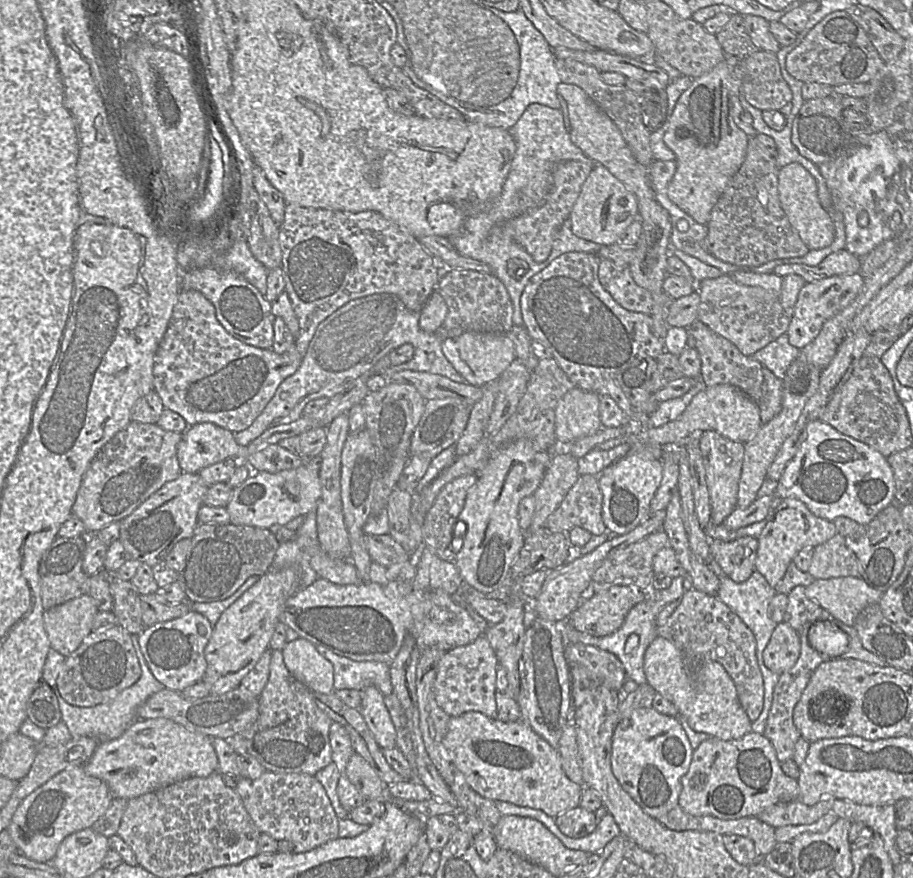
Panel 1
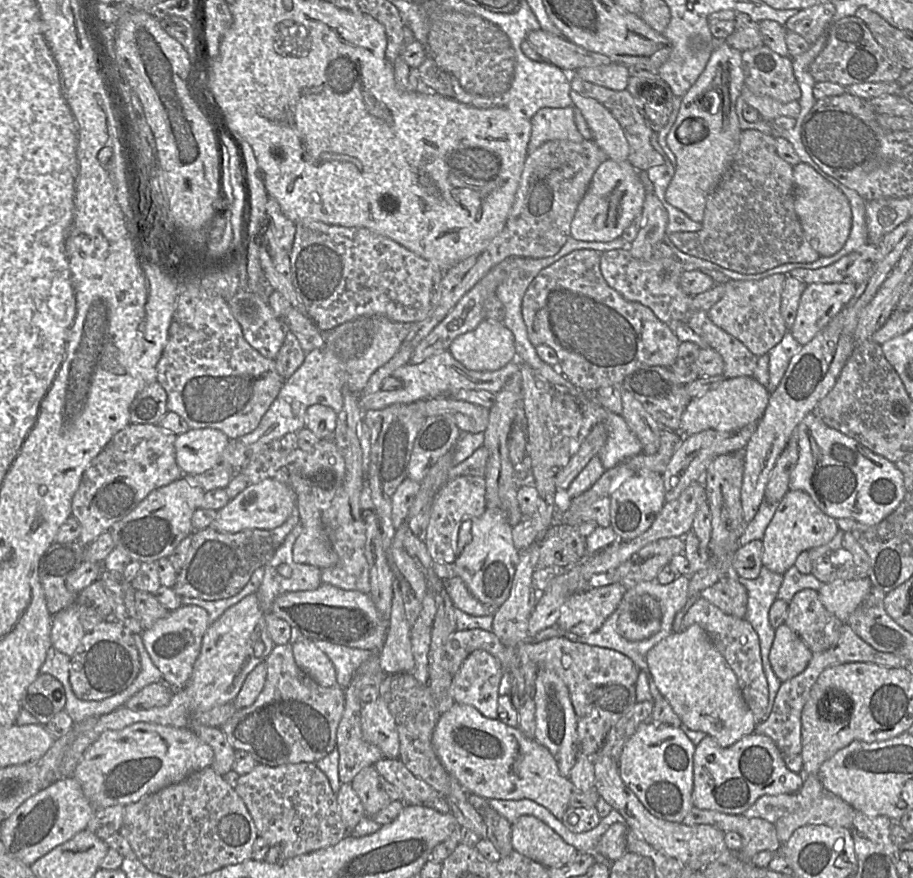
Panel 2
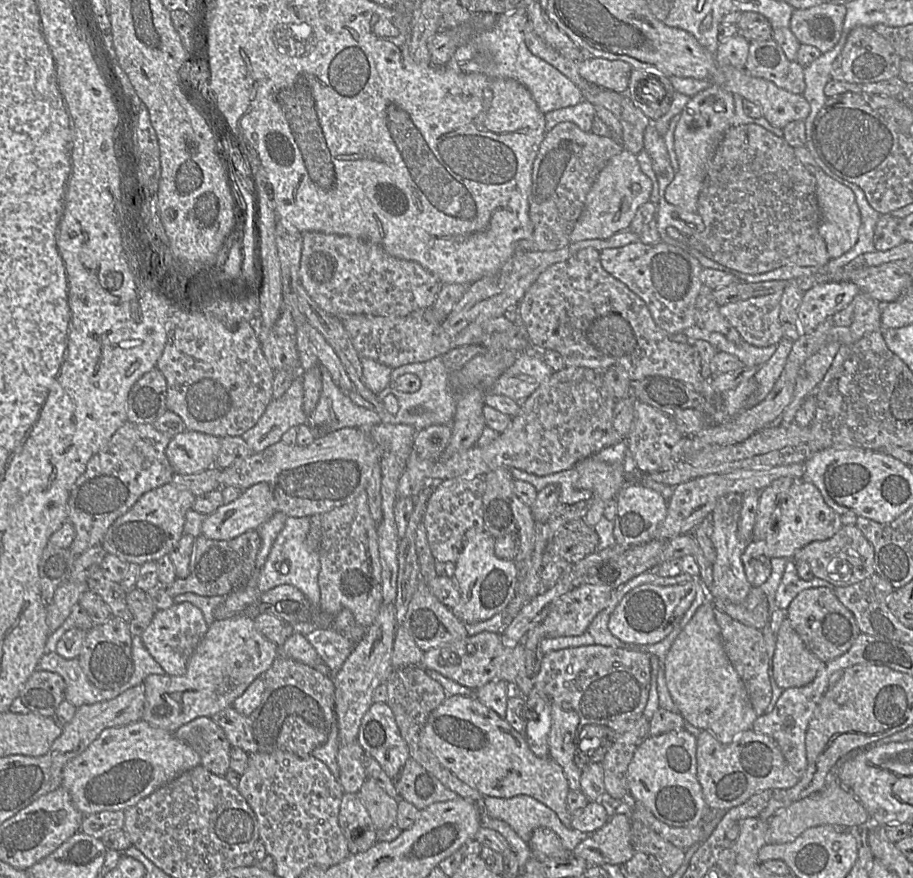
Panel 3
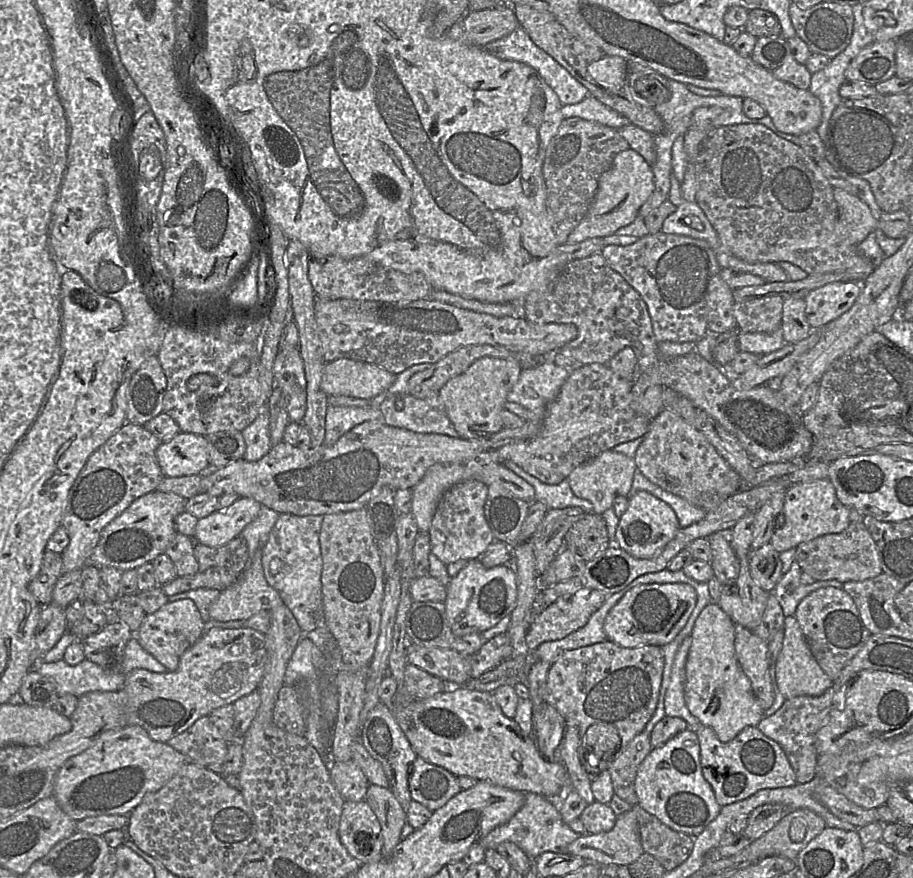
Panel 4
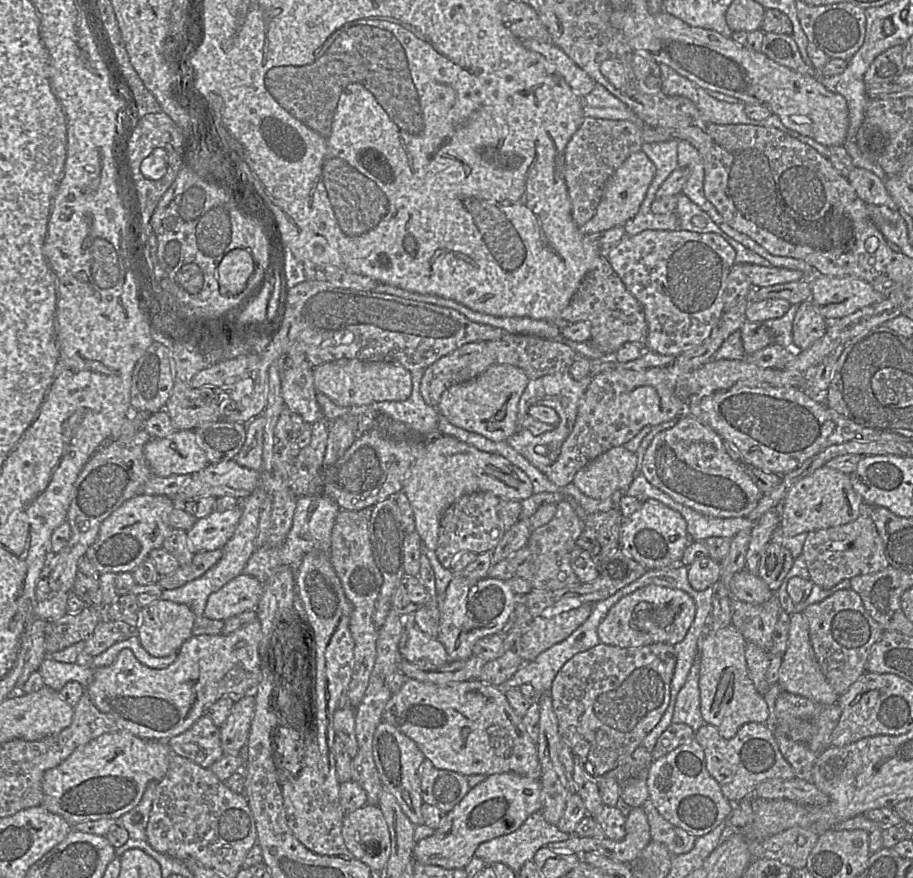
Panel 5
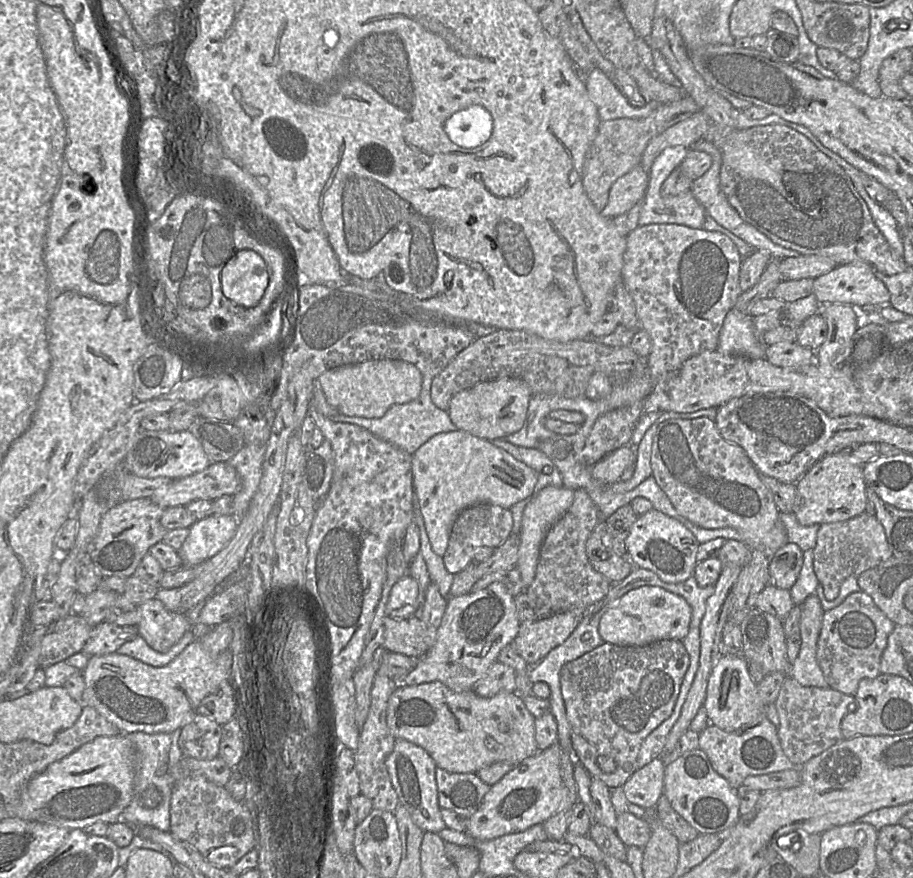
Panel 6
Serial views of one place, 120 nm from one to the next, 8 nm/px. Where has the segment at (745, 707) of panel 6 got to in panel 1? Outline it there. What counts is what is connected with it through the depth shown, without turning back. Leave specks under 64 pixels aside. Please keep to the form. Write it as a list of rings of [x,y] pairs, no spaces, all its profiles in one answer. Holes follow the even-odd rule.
[[[658,636],[646,649],[643,666],[647,683],[676,707],[694,731],[721,740],[736,740],[752,732],[752,722],[739,702],[735,684],[720,663],[709,661],[689,672],[682,652]]]

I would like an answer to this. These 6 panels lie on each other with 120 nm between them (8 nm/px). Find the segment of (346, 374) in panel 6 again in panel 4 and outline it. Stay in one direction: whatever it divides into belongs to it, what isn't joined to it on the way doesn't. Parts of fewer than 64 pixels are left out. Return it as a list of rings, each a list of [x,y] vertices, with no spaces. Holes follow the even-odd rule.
[[[342,358],[325,364],[321,389],[328,396],[349,396],[361,399],[371,399],[388,390],[395,379],[395,374],[377,365]]]

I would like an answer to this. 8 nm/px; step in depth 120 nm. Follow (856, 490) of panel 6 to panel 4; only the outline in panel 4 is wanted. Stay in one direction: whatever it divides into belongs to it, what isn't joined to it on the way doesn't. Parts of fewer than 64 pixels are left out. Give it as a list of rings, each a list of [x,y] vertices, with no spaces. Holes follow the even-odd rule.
[[[815,479],[793,484],[786,491],[783,509],[780,513],[785,517],[785,523],[776,527],[775,520],[775,529],[770,544],[780,553],[822,535],[840,533],[850,523],[849,513],[850,508],[839,501],[829,479]]]

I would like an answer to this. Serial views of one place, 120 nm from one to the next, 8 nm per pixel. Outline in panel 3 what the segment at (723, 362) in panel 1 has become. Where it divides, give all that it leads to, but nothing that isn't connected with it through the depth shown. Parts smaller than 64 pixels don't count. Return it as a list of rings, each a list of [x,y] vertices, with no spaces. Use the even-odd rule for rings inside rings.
[[[702,285],[695,303],[695,325],[709,332],[718,332],[733,343],[742,342],[739,332],[721,315],[719,309],[713,290]]]

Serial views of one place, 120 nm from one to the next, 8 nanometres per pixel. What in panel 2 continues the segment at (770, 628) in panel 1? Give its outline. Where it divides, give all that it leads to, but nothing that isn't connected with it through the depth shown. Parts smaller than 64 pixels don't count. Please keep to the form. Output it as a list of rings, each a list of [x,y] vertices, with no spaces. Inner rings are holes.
[[[765,566],[761,567],[757,578],[744,579],[739,577],[737,580],[747,590],[747,611],[744,619],[752,625],[758,635],[763,670],[769,689],[768,706],[760,721],[769,717],[777,691],[782,683],[773,672],[769,662],[769,652],[775,636],[775,629],[769,622],[769,609],[777,598],[782,580],[782,574],[772,572]]]

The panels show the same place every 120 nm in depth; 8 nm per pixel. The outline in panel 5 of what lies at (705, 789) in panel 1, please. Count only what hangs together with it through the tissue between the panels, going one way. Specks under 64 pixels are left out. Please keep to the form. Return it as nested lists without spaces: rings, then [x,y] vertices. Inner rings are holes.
[[[706,723],[695,731],[695,739],[703,748],[708,772],[731,803],[754,795],[756,787],[766,780],[790,780],[796,777],[779,749],[772,728],[765,723],[744,724],[731,739],[722,738],[715,726]]]

